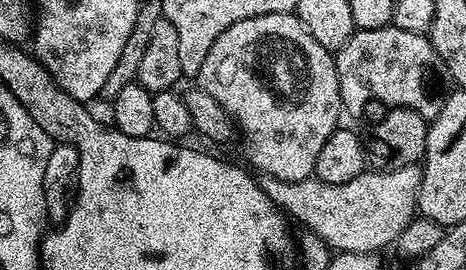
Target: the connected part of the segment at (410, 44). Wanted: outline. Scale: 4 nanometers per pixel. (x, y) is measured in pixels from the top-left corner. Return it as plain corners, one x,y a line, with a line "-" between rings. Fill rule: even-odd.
391,24
376,31
355,29
348,43
334,53
342,108
347,114
358,113
369,103
370,96
374,96
386,107
415,109
423,117
433,119
440,108
439,98
434,98
426,86
426,76
433,65
436,58
427,34
400,31
400,27

